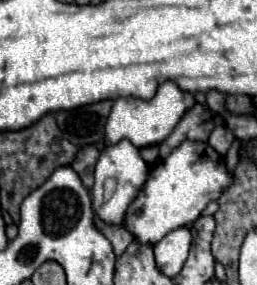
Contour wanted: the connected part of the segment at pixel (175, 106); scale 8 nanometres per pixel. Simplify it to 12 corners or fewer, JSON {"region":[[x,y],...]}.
{"region":[[175,82],[117,98],[105,144],[161,144],[195,106]]}

